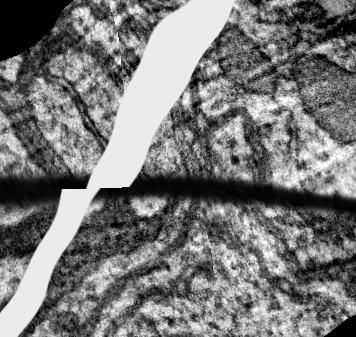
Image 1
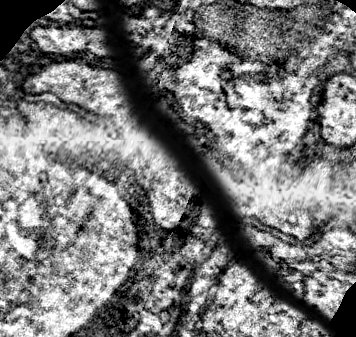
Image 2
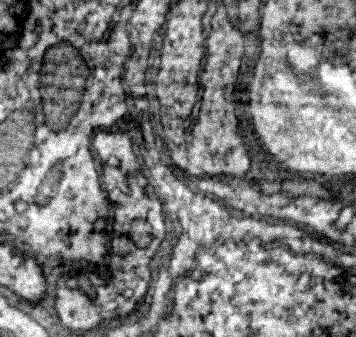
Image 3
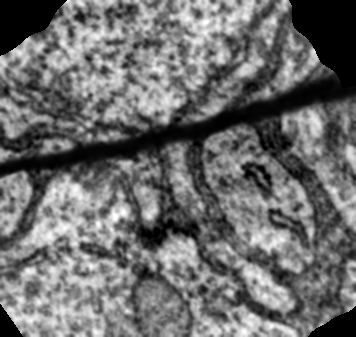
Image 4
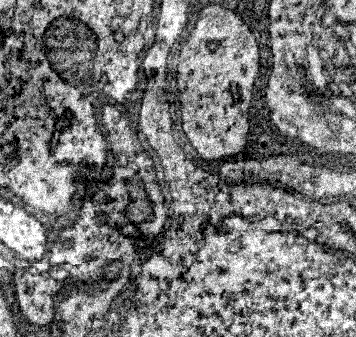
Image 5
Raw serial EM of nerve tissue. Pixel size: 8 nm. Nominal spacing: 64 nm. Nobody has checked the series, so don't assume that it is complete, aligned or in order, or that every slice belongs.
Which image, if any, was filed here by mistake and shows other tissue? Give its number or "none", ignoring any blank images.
none

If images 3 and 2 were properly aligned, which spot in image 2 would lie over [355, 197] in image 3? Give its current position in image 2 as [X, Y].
[118, 330]

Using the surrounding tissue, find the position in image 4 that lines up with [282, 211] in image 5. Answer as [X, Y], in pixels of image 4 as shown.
[210, 108]

